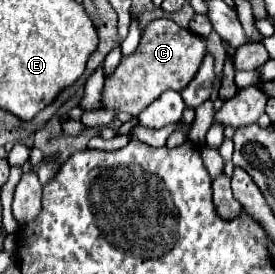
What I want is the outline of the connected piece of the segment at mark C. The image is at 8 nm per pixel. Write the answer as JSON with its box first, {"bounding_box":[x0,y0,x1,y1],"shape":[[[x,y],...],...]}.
{"bounding_box":[103,19,205,117],"shape":[[[157,19],[145,27],[135,55],[123,57],[119,67],[115,69],[115,75],[105,81],[103,105],[137,117],[167,89],[181,91],[183,87],[187,87],[195,73],[199,71],[203,57],[205,57],[205,39],[193,35],[187,29],[181,29],[171,19]]]}

